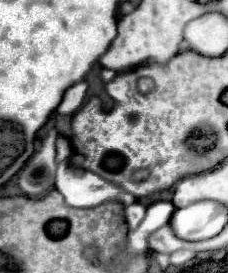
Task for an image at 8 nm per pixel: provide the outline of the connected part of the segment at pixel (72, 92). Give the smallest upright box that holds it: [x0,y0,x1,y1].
[56,81,86,115]

